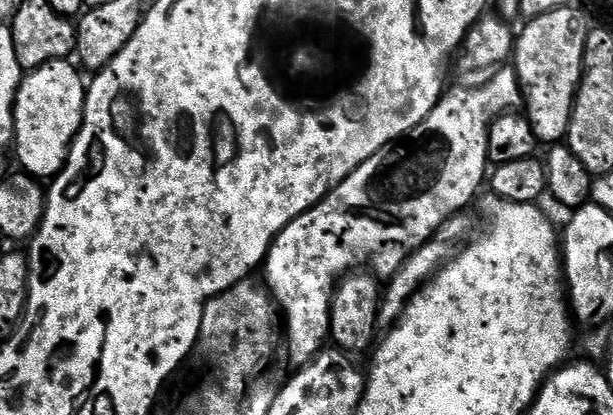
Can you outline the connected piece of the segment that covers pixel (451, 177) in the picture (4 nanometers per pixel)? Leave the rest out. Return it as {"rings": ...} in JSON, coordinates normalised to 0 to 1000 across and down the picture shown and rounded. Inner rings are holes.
{"rings":[[[825,154],[806,169],[804,186],[799,188],[794,202],[770,212],[744,214],[736,219],[734,227],[731,219],[719,243],[715,246],[713,258],[670,320],[649,340],[639,342],[636,352],[625,354],[618,366],[612,366],[612,376],[605,376],[605,386],[586,395],[586,405],[579,405],[579,414],[573,414],[573,424],[561,429],[527,484],[509,496],[498,516],[489,516],[481,530],[475,530],[475,540],[468,540],[468,549],[462,549],[458,566],[440,593],[439,612],[432,619],[429,634],[429,653],[432,651],[429,680],[449,730],[450,745],[455,749],[457,764],[462,769],[462,814],[463,822],[465,814],[471,822],[471,863],[480,872],[480,884],[499,882],[515,853],[522,853],[525,843],[532,841],[533,827],[538,822],[537,745],[543,730],[543,704],[558,670],[584,646],[600,643],[617,672],[635,675],[685,593],[692,590],[693,583],[700,581],[711,564],[728,533],[741,518],[750,518],[759,506],[757,496],[768,494],[772,475],[783,463],[785,446],[790,439],[793,446],[794,412],[801,400],[796,376],[798,308],[806,287],[821,275],[842,267],[853,246],[850,207],[843,200],[843,176],[838,173],[835,157]]]}

